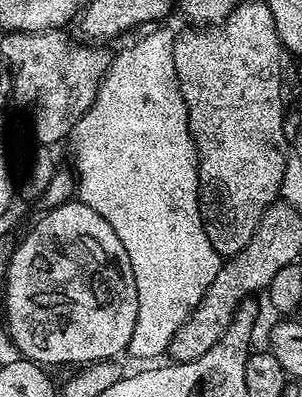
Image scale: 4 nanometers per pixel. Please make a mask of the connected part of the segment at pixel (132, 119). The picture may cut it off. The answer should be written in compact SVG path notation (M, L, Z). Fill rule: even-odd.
M153 28L146 38L141 38L134 44L130 50L125 50L121 55L114 57L109 63L109 70L105 74L105 78L101 82L99 92L95 96L95 100L91 104L91 108L87 108L87 112L81 118L78 118L73 124L73 132L71 135L71 143L73 142L73 166L77 169L75 173L75 185L76 185L76 197L83 204L87 204L91 208L95 208L95 212L99 212L99 216L103 216L103 220L107 220L107 224L111 224L111 228L115 228L115 236L119 236L119 244L123 244L123 248L127 248L127 260L131 260L131 272L135 272L135 288L137 289L137 295L139 296L139 312L137 313L137 319L135 320L135 332L131 332L131 340L129 341L129 348L127 351L128 357L133 358L157 358L160 354L164 355L169 349L169 345L172 342L172 338L183 323L191 316L193 309L199 304L203 298L204 293L207 292L207 288L211 287L211 282L215 280L215 274L219 272L223 259L221 255L215 252L215 248L211 248L211 240L207 240L207 232L203 228L201 223L201 202L197 199L197 149L193 147L193 138L189 134L189 121L187 120L187 108L185 107L185 101L183 100L183 92L179 88L179 80L175 76L175 56L173 55L173 39L175 37L174 31L169 30L157 30L161 28Z

